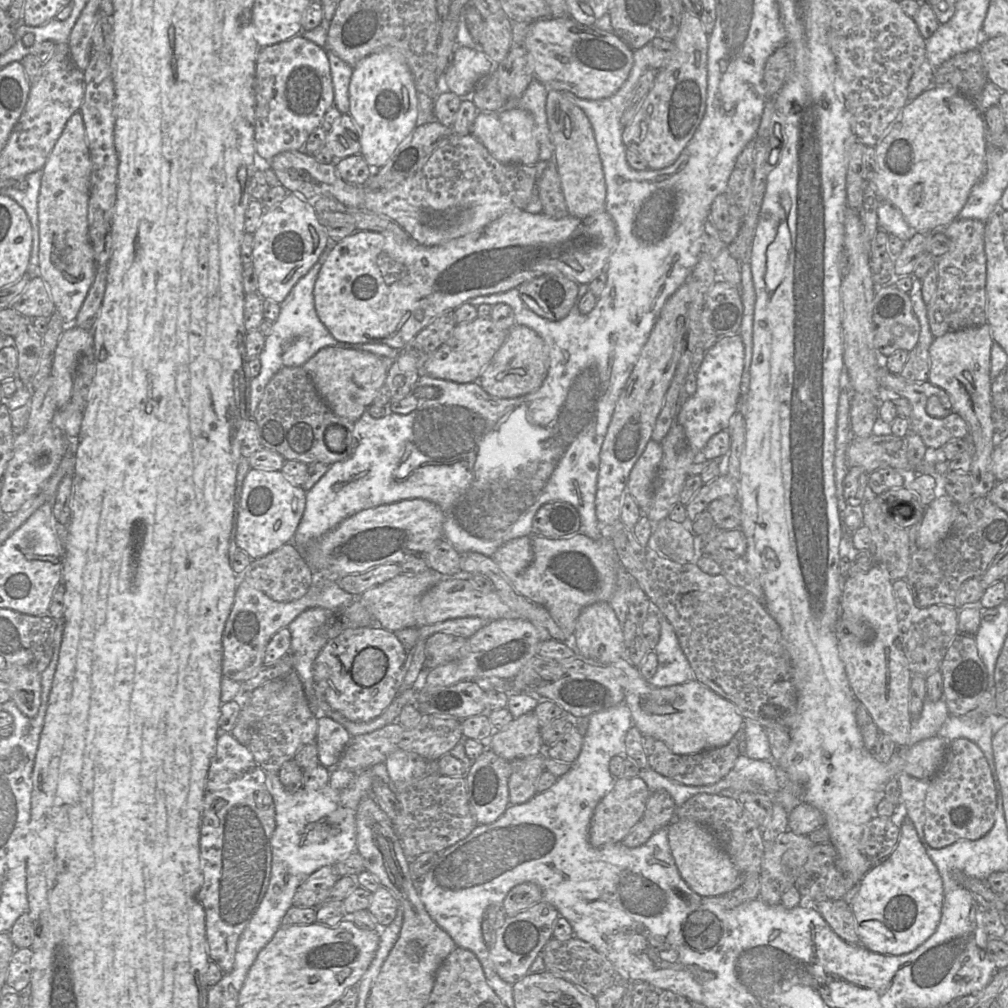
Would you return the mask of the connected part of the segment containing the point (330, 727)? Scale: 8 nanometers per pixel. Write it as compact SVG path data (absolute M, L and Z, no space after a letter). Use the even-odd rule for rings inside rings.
M319 715L316 737L319 763L328 769L336 767L351 738L341 724L328 716Z

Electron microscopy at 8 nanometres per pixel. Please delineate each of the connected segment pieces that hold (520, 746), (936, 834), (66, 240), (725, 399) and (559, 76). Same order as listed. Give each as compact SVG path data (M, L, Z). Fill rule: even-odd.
M528 712L502 730L494 731L486 747L507 761L541 754L544 746L540 729L535 713Z
M958 738L948 744L941 768L929 780L925 798L924 837L928 845L940 849L960 840L977 840L994 824L996 792L987 760L970 740Z
M76 112L67 121L42 169L38 198L38 275L45 282L63 323L77 318L96 277L97 263L88 230L90 172L84 122L81 113Z
M739 333L719 337L706 351L696 373L696 392L683 401L676 416L676 422L683 427L694 451L701 452L713 435L727 430L732 416L737 412L744 356L744 344Z
M570 17L534 21L525 45L534 78L548 90L568 91L587 100L612 96L626 81L633 65L633 50L613 31L585 26Z

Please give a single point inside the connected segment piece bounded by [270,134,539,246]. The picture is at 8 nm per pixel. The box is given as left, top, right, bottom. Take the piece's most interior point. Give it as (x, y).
(461, 188)

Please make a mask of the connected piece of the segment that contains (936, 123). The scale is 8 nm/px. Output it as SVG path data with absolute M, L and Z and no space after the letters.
M932 85L926 89L917 98L904 106L899 116L895 119L881 140L874 147L876 151L876 170L867 171L867 182L870 184L871 191L875 193L880 201L887 201L898 208L903 214L906 222L918 233L932 233L934 231L943 231L944 227L958 218L959 213L966 204L971 189L985 175L987 171L986 163L986 139L984 129L983 114L979 111L975 102L951 86Z

